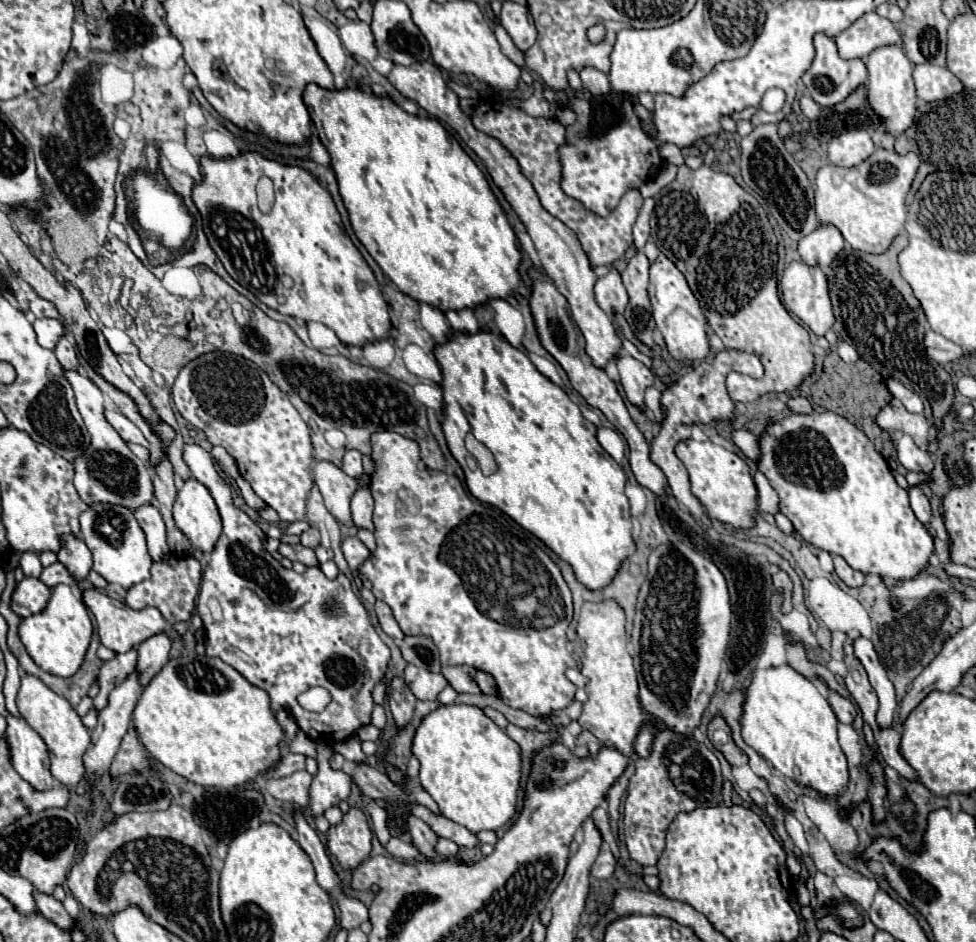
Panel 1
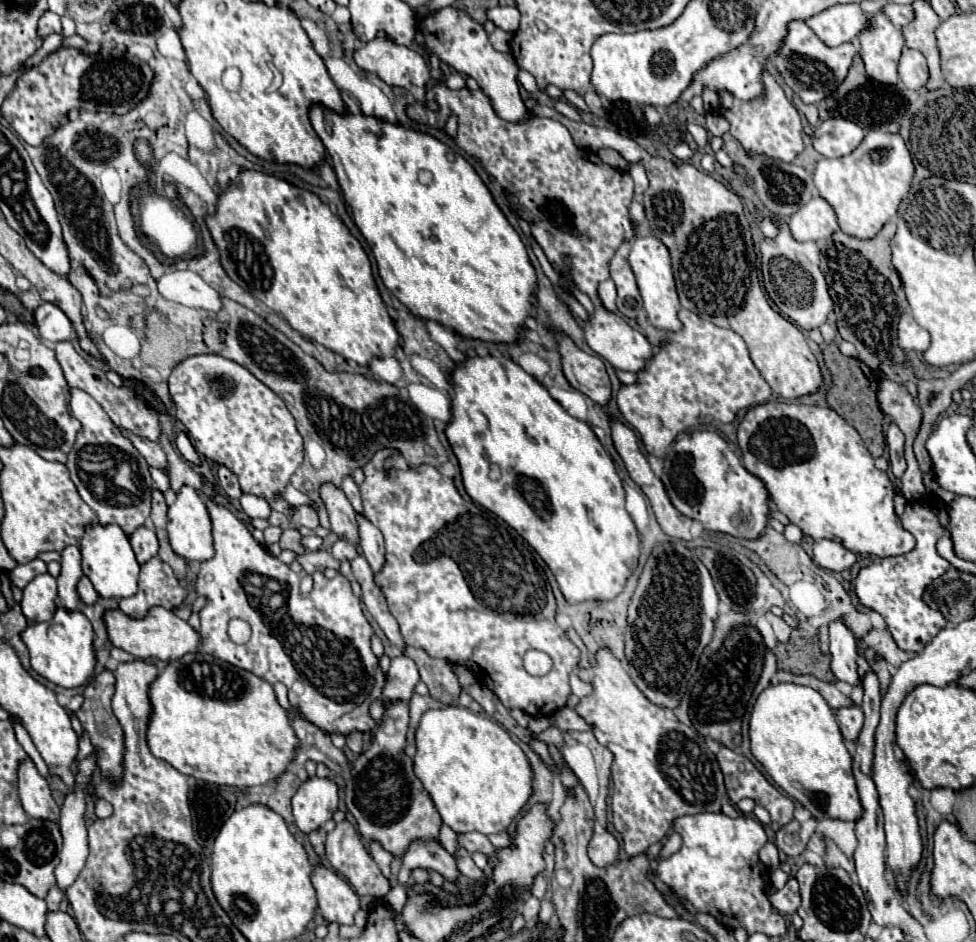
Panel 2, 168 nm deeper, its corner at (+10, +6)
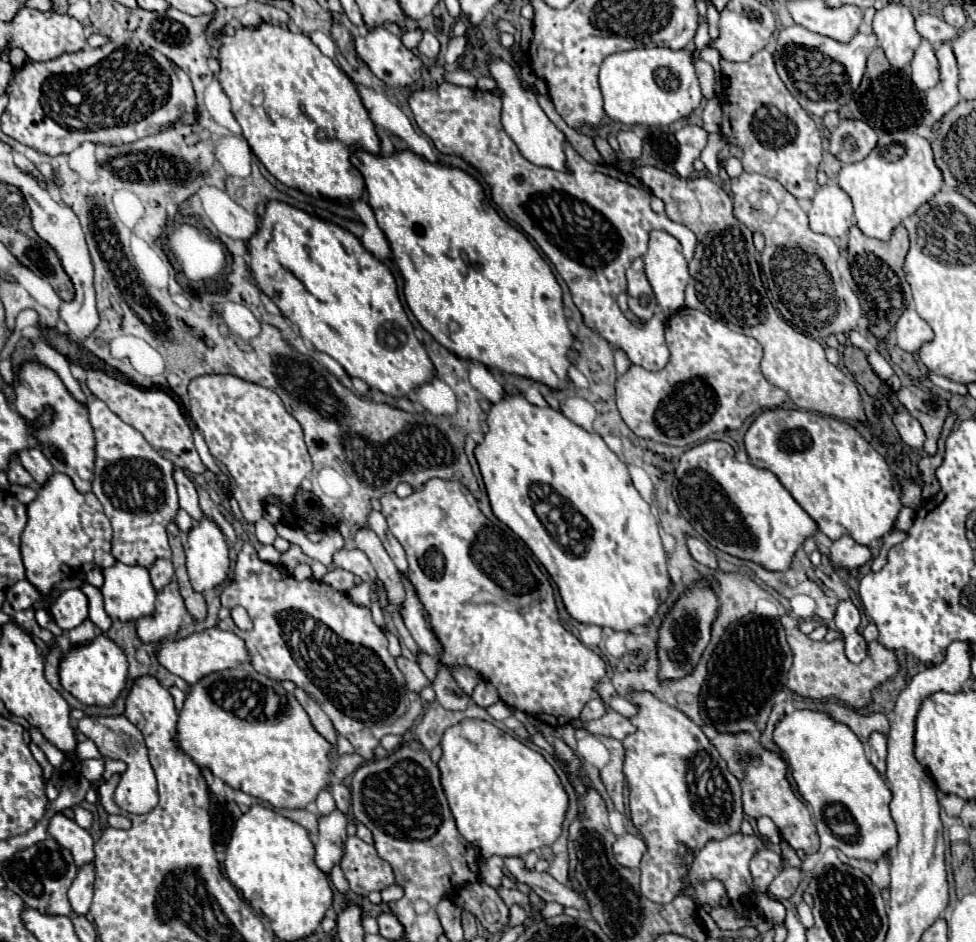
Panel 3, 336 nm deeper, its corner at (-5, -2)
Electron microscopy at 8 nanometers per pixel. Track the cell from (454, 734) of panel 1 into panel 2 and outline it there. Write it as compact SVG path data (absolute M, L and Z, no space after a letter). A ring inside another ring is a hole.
M463 706L423 714L417 728L415 774L433 798L443 824L453 832L501 834L533 794L533 770L523 750L491 718Z

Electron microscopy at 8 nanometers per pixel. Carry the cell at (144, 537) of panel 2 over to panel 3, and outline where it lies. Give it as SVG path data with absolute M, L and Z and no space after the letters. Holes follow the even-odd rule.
M158 558L152 566L150 566L150 576L152 576L152 584L156 590L162 590L174 576L174 568L172 562L168 558Z

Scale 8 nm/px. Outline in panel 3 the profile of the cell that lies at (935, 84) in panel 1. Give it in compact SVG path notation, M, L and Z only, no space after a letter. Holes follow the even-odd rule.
M922 40L922 44L916 48L910 64L910 78L918 90L930 90L938 84L938 60L928 40Z

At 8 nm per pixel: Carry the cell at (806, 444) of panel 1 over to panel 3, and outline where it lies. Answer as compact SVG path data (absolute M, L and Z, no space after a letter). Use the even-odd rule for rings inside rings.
M774 408L752 422L744 436L744 446L750 462L756 468L774 472L818 524L818 532L830 540L838 540L840 530L844 530L858 544L870 546L896 528L902 502L892 486L888 462L848 422L808 410Z

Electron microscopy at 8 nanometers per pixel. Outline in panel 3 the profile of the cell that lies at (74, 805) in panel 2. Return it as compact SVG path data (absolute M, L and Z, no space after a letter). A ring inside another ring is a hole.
M88 862L78 868L78 874L68 890L68 898L76 914L86 914L90 908L92 892L94 892L94 876L96 876L94 862Z

